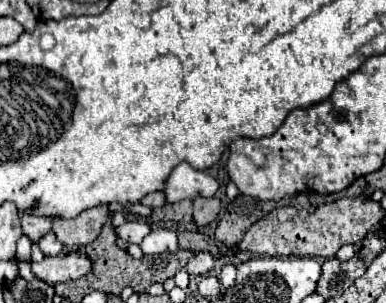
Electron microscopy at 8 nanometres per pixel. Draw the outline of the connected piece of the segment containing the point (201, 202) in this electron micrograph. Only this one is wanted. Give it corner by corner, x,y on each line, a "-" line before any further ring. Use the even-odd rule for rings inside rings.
196,197
194,199
194,221
204,227
212,223
220,213
220,199
218,197

